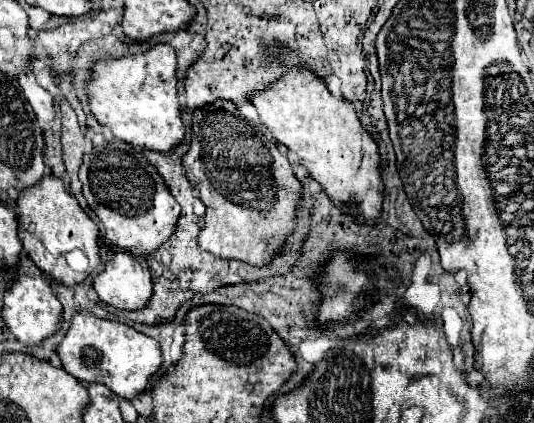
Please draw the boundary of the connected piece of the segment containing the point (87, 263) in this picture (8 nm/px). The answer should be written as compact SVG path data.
M45 175L39 185L19 191L17 219L19 239L29 259L63 285L83 281L99 265L99 229L59 177Z

